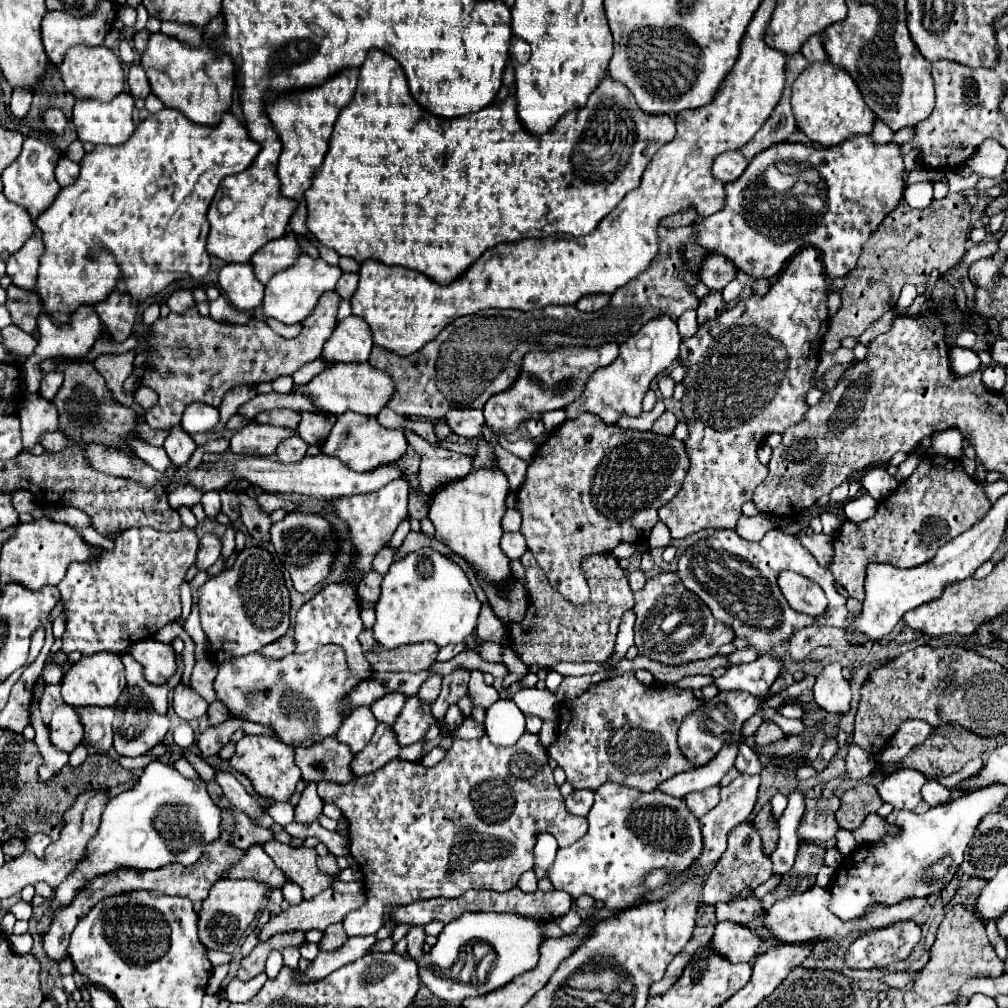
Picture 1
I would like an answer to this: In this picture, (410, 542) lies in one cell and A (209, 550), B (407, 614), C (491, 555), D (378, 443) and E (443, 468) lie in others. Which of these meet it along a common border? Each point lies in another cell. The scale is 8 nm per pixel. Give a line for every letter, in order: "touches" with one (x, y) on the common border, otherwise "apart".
A: apart
B: touches (421, 548)
C: touches (443, 544)
D: apart
E: apart

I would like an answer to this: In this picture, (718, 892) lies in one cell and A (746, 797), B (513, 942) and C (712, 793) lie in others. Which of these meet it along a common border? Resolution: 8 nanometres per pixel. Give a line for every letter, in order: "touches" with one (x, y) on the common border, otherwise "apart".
A: touches (727, 840)
B: apart
C: apart

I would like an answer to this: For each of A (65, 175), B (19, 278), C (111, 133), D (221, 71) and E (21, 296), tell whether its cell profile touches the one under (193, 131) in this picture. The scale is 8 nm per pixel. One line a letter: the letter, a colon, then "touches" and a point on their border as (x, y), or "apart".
A: touches (76, 177)
B: touches (39, 256)
C: touches (119, 144)
D: touches (192, 120)
E: touches (39, 301)

